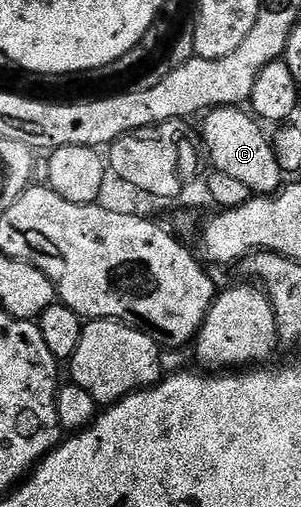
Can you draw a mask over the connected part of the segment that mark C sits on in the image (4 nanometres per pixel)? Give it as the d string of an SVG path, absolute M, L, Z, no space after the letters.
M218 107L206 114L201 135L216 170L228 173L249 187L254 196L271 195L281 190L283 172L276 161L270 136L261 132L262 124L241 107Z

